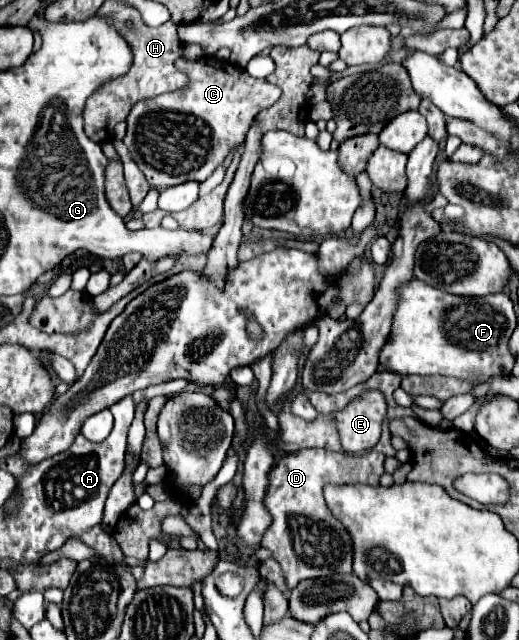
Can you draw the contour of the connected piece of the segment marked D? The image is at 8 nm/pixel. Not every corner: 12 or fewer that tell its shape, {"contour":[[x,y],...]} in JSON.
{"contour":[[285,454],[263,498],[287,588],[349,574],[323,486],[379,484],[383,454]]}

